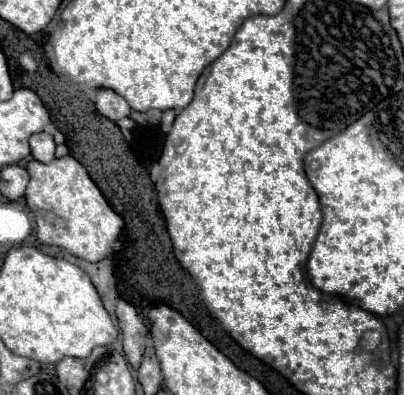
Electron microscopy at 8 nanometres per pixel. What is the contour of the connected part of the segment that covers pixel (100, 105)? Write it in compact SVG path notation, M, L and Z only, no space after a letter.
M97 90L97 112L113 122L121 120L121 118L127 118L131 114L131 108L129 104L119 96L115 94L113 90Z

